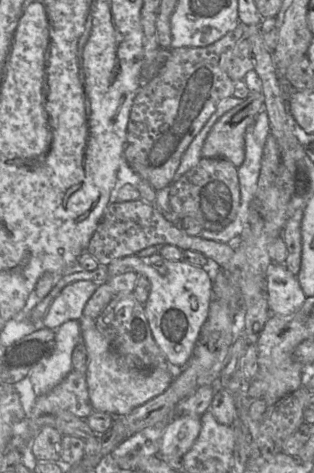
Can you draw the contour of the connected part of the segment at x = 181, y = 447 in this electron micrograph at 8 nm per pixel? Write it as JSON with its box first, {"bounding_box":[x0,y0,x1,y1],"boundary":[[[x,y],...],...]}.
{"bounding_box":[158,416,201,457],"boundary":[[[174,416],[165,425],[158,455],[182,457],[187,453],[201,430],[201,417]]]}

